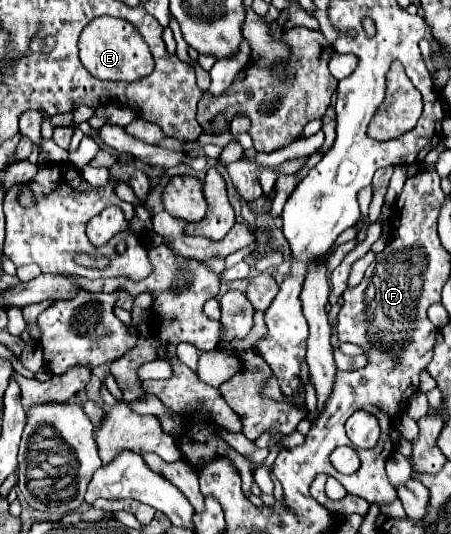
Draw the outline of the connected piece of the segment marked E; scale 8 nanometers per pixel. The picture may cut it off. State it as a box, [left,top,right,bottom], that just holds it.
[78,17,154,81]

